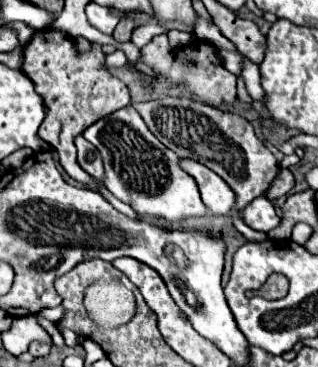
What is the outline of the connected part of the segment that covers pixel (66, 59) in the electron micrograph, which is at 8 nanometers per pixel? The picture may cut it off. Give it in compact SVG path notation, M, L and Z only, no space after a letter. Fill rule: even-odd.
M52 28L40 30L24 46L24 64L22 72L34 82L36 92L42 96L48 112L40 126L40 138L52 144L58 152L62 168L70 178L82 182L84 186L98 190L98 182L88 178L76 162L74 138L82 134L96 120L124 108L130 104L130 90L118 78L114 78L106 68L106 54L100 44L92 44L88 52L78 52L72 36Z

